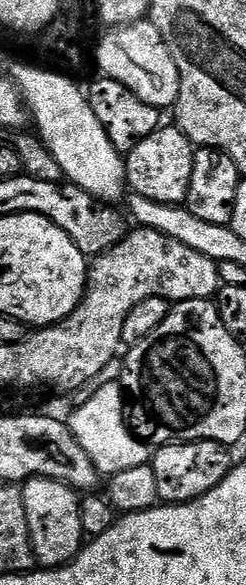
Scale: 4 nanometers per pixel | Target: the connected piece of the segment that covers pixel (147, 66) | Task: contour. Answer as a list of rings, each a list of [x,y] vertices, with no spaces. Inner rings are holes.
[[[143,20],[131,22],[129,26],[110,28],[98,42],[98,66],[105,77],[124,84],[140,100],[159,108],[173,107],[180,92],[180,72],[176,68],[176,60],[172,60],[172,52],[168,52],[168,44],[164,44],[164,36],[155,28],[153,22]]]

